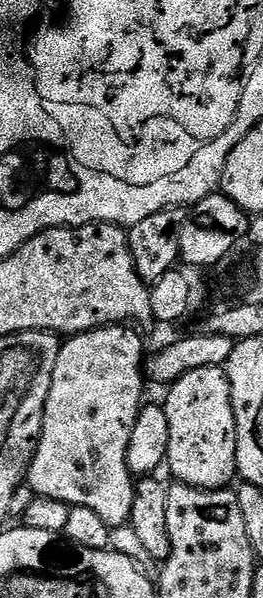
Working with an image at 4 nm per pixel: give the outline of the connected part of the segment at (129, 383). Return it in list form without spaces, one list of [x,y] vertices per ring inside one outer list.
[[[131,324],[102,326],[68,337],[60,345],[57,368],[53,368],[53,380],[45,400],[43,431],[25,479],[32,495],[61,500],[69,507],[89,508],[112,528],[130,523],[135,495],[136,479],[127,467],[127,453],[129,437],[145,402],[145,353],[143,338],[134,329],[138,330]]]

